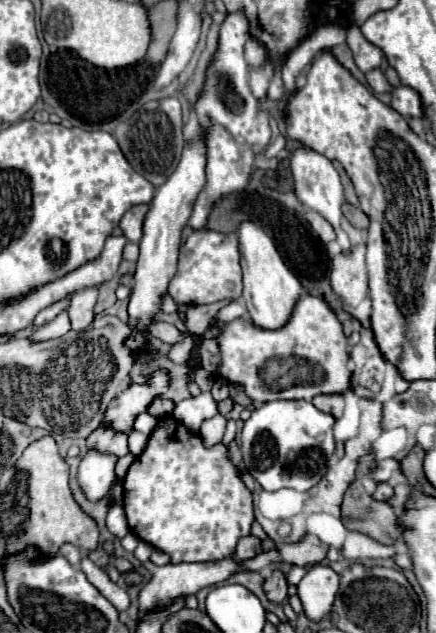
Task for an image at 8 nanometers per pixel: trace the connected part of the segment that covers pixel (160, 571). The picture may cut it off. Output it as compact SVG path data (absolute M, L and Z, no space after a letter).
M234 558L220 560L218 564L166 564L166 566L156 566L148 560L148 562L144 562L144 566L152 572L152 580L140 592L140 610L138 610L140 616L150 612L152 608L168 604L170 600L174 600L178 596L190 596L206 586L224 582L238 570L238 564L234 562Z

